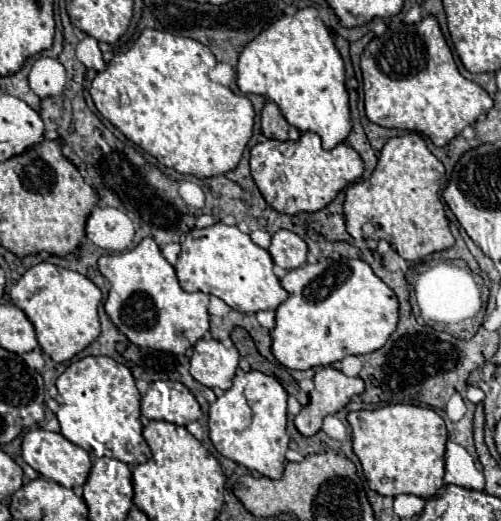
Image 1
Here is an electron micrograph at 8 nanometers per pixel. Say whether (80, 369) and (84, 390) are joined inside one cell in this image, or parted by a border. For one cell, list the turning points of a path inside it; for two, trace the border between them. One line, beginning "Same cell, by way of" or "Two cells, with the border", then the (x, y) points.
Same cell, by way of (88, 378)

